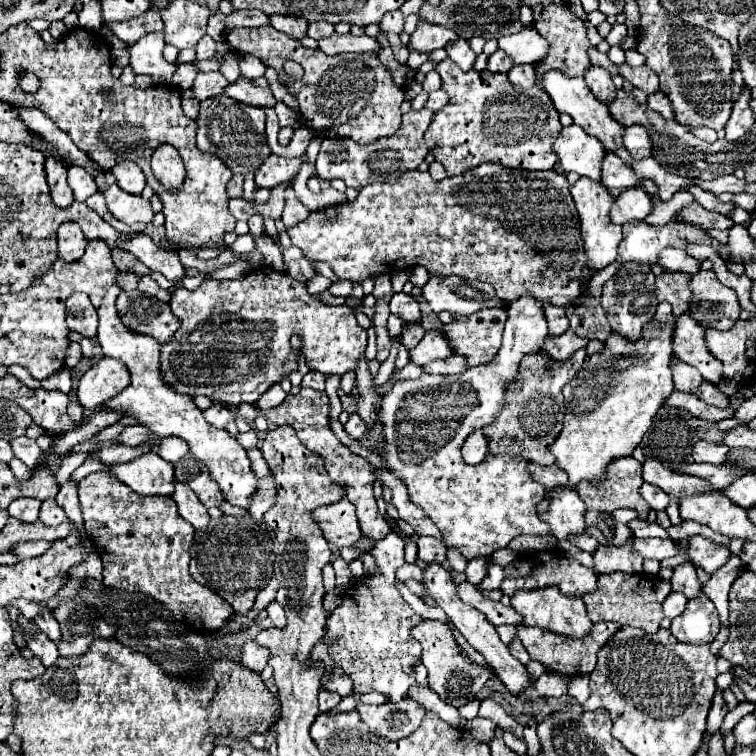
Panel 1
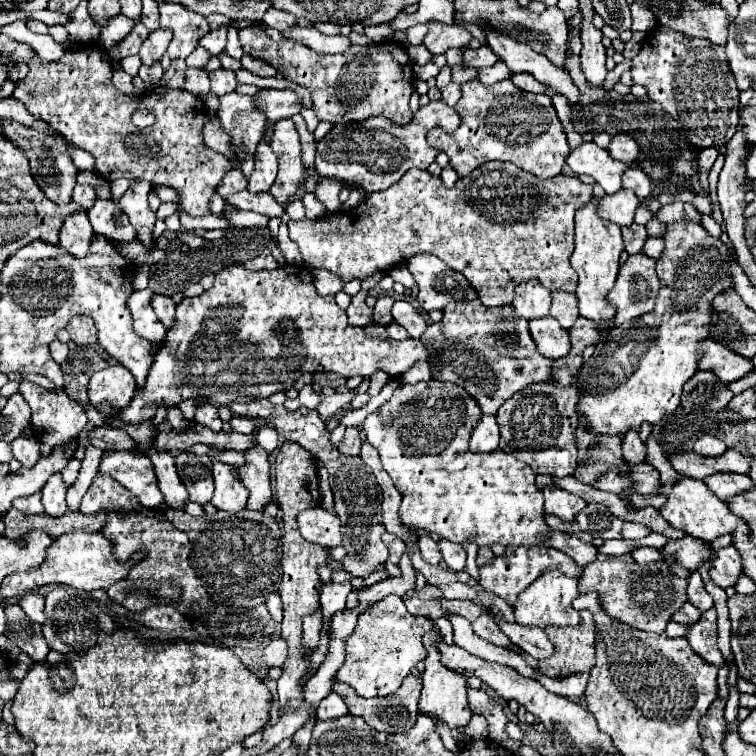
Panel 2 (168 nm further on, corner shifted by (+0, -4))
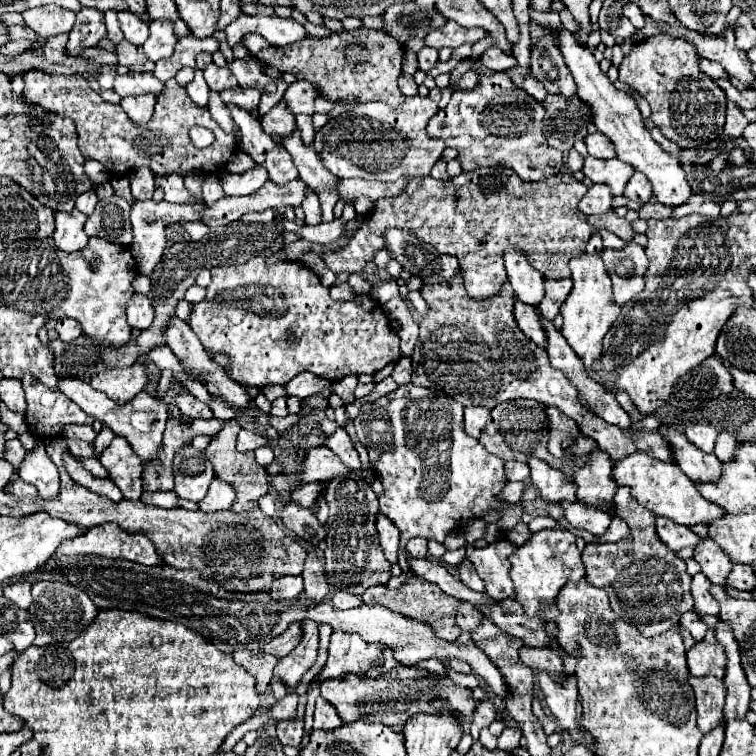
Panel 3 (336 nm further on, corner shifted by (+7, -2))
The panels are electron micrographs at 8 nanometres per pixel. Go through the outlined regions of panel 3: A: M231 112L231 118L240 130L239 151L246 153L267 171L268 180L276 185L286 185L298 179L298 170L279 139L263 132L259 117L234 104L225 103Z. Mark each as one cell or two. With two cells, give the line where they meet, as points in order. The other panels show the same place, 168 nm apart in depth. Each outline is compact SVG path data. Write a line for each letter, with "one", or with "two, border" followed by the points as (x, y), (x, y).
A: one

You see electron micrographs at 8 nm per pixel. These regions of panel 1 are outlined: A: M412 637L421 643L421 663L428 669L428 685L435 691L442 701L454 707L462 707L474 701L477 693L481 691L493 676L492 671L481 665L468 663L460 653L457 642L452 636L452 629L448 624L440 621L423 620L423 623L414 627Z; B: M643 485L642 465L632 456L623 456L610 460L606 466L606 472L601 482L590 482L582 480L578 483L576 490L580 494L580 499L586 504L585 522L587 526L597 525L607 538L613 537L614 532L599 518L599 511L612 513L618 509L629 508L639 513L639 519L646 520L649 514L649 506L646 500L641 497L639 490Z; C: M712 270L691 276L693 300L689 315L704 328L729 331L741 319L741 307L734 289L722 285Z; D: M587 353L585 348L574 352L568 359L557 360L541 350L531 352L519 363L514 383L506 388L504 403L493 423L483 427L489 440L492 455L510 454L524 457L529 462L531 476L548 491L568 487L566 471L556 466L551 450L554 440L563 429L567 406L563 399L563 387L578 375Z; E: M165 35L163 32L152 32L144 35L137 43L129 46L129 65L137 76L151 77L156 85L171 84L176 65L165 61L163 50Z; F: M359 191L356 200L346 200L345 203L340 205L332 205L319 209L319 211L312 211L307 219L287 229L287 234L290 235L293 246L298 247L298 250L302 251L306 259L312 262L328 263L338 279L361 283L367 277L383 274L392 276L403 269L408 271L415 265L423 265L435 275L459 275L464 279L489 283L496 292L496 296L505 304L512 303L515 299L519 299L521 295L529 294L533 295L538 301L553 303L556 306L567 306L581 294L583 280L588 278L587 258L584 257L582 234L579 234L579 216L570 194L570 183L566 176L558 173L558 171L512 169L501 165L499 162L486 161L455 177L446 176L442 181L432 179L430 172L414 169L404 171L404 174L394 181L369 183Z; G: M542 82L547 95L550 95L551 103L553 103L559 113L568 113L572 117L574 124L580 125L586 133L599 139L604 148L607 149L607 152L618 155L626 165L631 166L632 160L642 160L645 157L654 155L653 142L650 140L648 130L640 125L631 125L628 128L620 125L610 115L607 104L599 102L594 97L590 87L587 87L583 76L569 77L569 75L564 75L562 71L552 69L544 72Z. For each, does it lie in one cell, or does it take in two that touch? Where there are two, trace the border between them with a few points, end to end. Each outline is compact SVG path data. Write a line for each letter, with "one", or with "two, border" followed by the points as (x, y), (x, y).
A: one
B: one
C: one
D: two, border (529, 462), (536, 462), (547, 466), (555, 464)
E: one
F: one
G: two, border (625, 128), (621, 136), (622, 146), (633, 159)

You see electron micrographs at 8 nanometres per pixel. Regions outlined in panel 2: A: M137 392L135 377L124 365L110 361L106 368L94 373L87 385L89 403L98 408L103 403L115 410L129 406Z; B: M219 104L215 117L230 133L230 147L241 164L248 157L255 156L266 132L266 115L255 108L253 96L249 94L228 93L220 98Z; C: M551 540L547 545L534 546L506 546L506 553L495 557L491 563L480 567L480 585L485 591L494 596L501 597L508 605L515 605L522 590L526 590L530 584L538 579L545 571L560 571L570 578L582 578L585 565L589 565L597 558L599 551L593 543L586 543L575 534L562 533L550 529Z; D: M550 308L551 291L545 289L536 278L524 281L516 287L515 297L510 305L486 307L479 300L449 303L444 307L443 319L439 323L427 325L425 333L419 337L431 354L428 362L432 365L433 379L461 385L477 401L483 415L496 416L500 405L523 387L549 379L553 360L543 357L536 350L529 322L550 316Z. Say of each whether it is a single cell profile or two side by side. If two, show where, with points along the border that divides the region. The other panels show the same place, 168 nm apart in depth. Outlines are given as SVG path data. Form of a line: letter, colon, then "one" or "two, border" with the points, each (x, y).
A: one
B: one
C: two, border (546, 545), (565, 552), (582, 568)
D: two, border (511, 303), (513, 311), (528, 322)

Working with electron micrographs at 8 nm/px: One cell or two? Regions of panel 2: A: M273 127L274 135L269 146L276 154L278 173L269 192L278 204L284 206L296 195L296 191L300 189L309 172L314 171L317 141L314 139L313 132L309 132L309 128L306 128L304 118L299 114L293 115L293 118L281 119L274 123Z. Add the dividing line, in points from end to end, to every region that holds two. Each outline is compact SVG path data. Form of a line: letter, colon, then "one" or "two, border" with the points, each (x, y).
A: two, border (291, 118), (290, 120), (294, 125), (299, 140), (300, 160), (308, 172)

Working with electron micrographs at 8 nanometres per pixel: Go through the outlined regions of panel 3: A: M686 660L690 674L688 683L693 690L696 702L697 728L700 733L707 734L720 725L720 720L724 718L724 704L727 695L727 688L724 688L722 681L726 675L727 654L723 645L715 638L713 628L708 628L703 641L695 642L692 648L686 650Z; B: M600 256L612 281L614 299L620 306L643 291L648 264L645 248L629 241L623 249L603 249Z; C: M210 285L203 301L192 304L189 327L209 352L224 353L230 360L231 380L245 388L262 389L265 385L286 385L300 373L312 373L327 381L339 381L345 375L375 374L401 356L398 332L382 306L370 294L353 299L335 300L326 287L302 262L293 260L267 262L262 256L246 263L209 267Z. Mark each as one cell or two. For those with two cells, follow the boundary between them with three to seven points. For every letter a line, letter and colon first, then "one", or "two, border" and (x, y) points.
A: two, border (690, 676), (714, 675), (722, 679)
B: one
C: one

